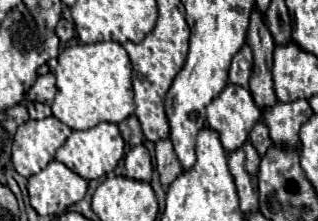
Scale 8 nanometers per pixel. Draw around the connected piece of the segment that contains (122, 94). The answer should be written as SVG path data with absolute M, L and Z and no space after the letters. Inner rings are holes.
M103 41L93 45L67 47L59 55L55 69L59 95L53 101L53 115L75 131L85 131L101 121L121 123L133 115L133 85L131 85L131 61L123 45L115 41Z

